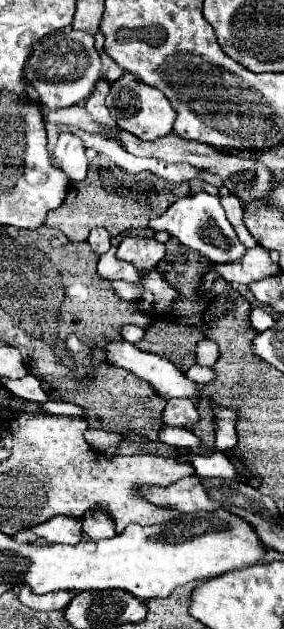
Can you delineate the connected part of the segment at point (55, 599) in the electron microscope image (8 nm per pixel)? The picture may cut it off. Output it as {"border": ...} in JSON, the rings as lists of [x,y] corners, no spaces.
{"border":[[[21,586],[21,592],[19,592],[19,598],[25,606],[31,606],[35,610],[65,610],[67,608],[67,602],[73,600],[73,592],[49,592],[49,594],[33,594],[29,590],[29,586]]]}

